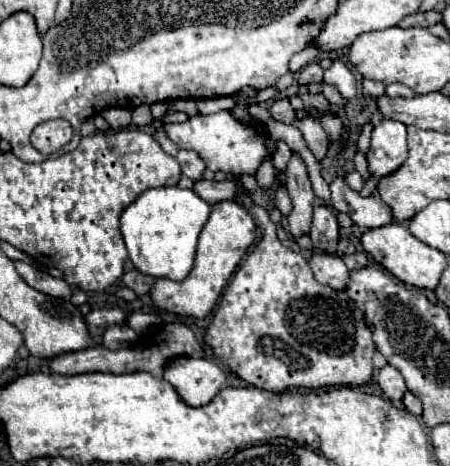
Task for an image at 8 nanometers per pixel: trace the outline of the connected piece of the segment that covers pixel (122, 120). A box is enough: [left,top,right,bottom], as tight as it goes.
[102,108,132,130]

